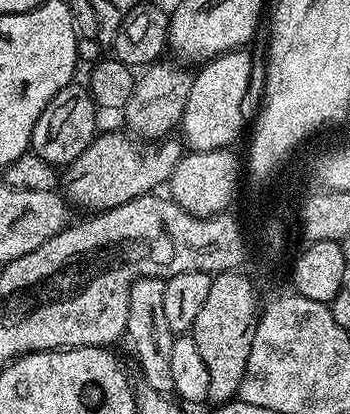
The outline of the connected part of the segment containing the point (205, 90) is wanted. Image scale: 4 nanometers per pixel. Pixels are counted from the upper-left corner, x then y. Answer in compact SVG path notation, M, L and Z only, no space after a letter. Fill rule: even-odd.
M239 48L204 62L198 68L201 70L196 70L191 83L191 95L187 95L187 107L179 126L180 136L190 150L211 151L234 144L232 141L240 135L241 127L246 124L241 106L243 95L248 89L251 67L250 54L244 48Z

